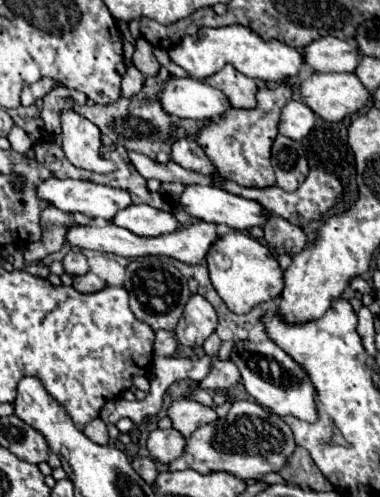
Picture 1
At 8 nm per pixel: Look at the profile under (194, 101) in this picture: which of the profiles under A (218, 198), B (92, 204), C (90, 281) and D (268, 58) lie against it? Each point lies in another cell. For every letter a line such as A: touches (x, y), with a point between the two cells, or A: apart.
A: apart
B: apart
C: apart
D: touches (195, 78)

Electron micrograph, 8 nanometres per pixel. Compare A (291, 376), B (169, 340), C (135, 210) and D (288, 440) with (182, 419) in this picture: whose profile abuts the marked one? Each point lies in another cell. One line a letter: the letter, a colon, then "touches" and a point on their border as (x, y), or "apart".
A: apart
B: apart
C: apart
D: touches (202, 425)

